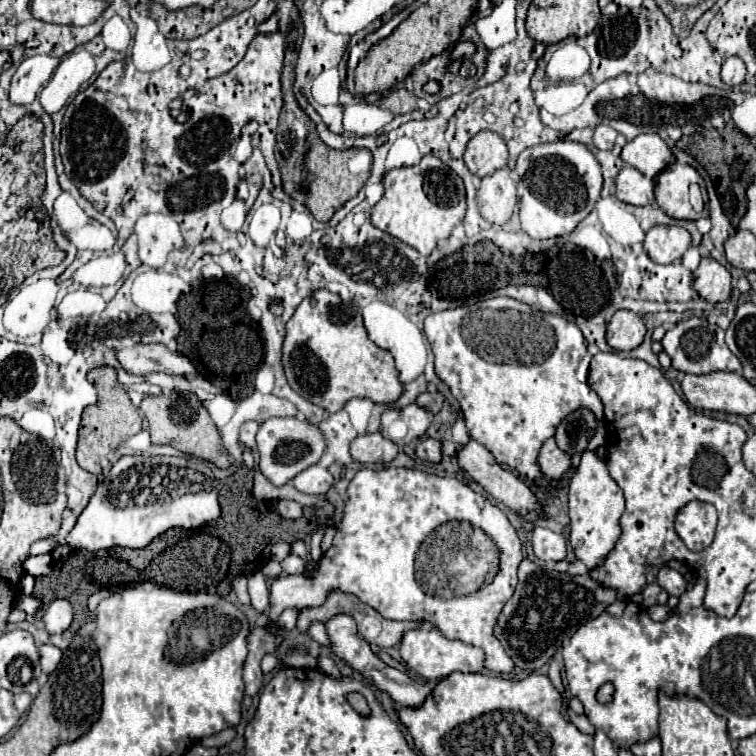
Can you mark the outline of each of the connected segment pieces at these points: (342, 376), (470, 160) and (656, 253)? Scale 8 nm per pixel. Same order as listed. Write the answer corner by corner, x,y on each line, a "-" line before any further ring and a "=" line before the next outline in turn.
316,289
310,297
304,297
286,323
282,365
288,385
298,395
332,413
340,411
352,397
390,403
402,393
394,357
370,341
358,303
344,301
328,289
=
480,131
468,141
464,161
474,175
492,175
496,169
502,169
508,163
506,141
494,131
=
656,225
646,233
644,251
656,263
674,263
690,247
690,233
676,225

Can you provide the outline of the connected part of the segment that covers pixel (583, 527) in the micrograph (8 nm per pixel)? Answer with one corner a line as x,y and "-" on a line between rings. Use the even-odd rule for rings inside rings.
586,451
582,455
582,461
578,465
576,475
570,479
570,545
574,547
574,555
578,561
582,561
590,571
604,565
606,555
614,549
618,537
620,537
620,517
624,513
624,497
616,481
608,475
608,467
602,459
598,459
592,451

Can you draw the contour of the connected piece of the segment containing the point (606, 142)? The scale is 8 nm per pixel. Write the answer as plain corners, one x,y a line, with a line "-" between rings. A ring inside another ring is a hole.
598,125
594,129
594,145
598,149
612,149
614,147
614,141
616,141
616,131
608,125

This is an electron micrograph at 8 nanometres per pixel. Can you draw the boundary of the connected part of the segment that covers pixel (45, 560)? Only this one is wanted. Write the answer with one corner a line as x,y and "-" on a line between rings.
50,554
30,556
22,565
27,574
34,578
49,575
52,571
52,557

